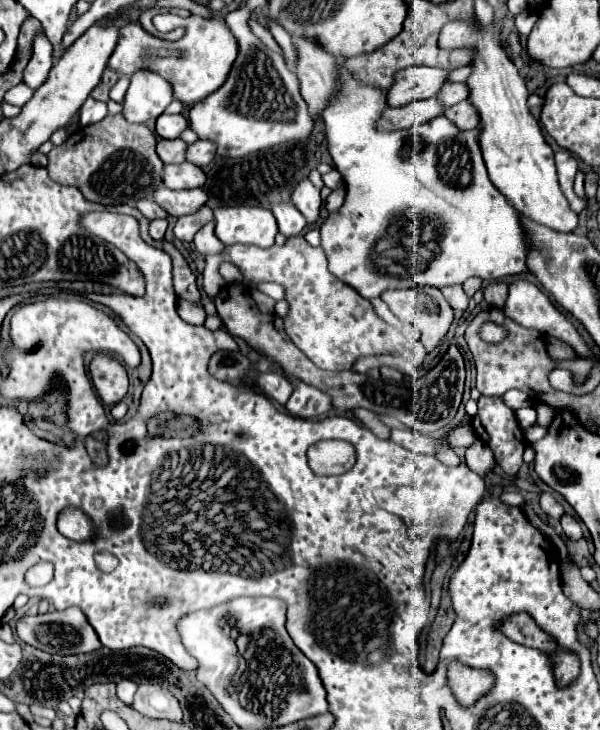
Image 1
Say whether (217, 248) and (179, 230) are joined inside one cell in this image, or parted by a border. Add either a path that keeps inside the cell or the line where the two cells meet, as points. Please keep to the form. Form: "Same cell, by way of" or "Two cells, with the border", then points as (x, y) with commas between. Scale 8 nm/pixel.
Two cells, with the border (191, 244), (194, 240), (194, 237), (196, 236), (196, 233), (200, 229), (203, 229), (204, 225), (213, 222)

